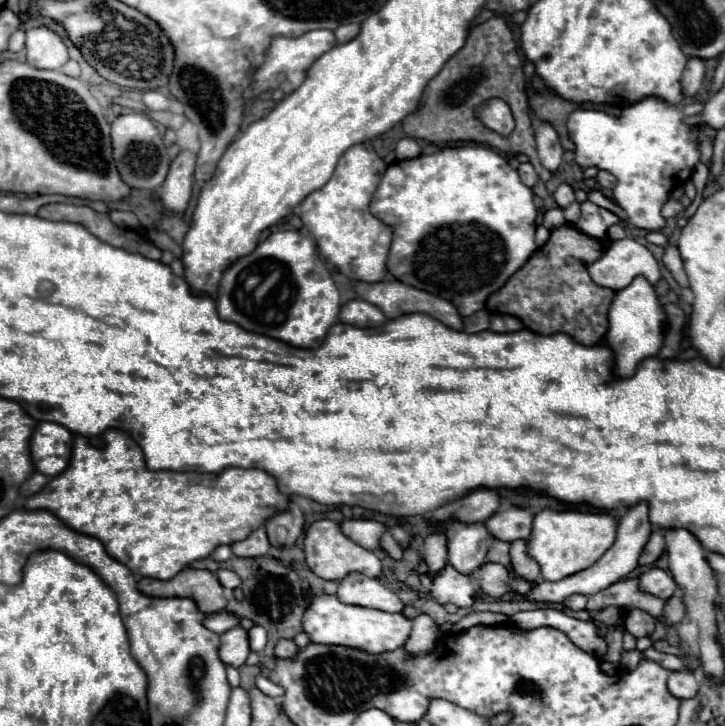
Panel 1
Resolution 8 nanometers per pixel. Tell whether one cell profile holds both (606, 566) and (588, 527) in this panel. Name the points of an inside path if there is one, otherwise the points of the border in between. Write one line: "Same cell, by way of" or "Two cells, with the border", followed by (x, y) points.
Two cells, with the border (543, 579), (552, 582), (560, 581), (597, 563), (615, 544), (618, 519)

